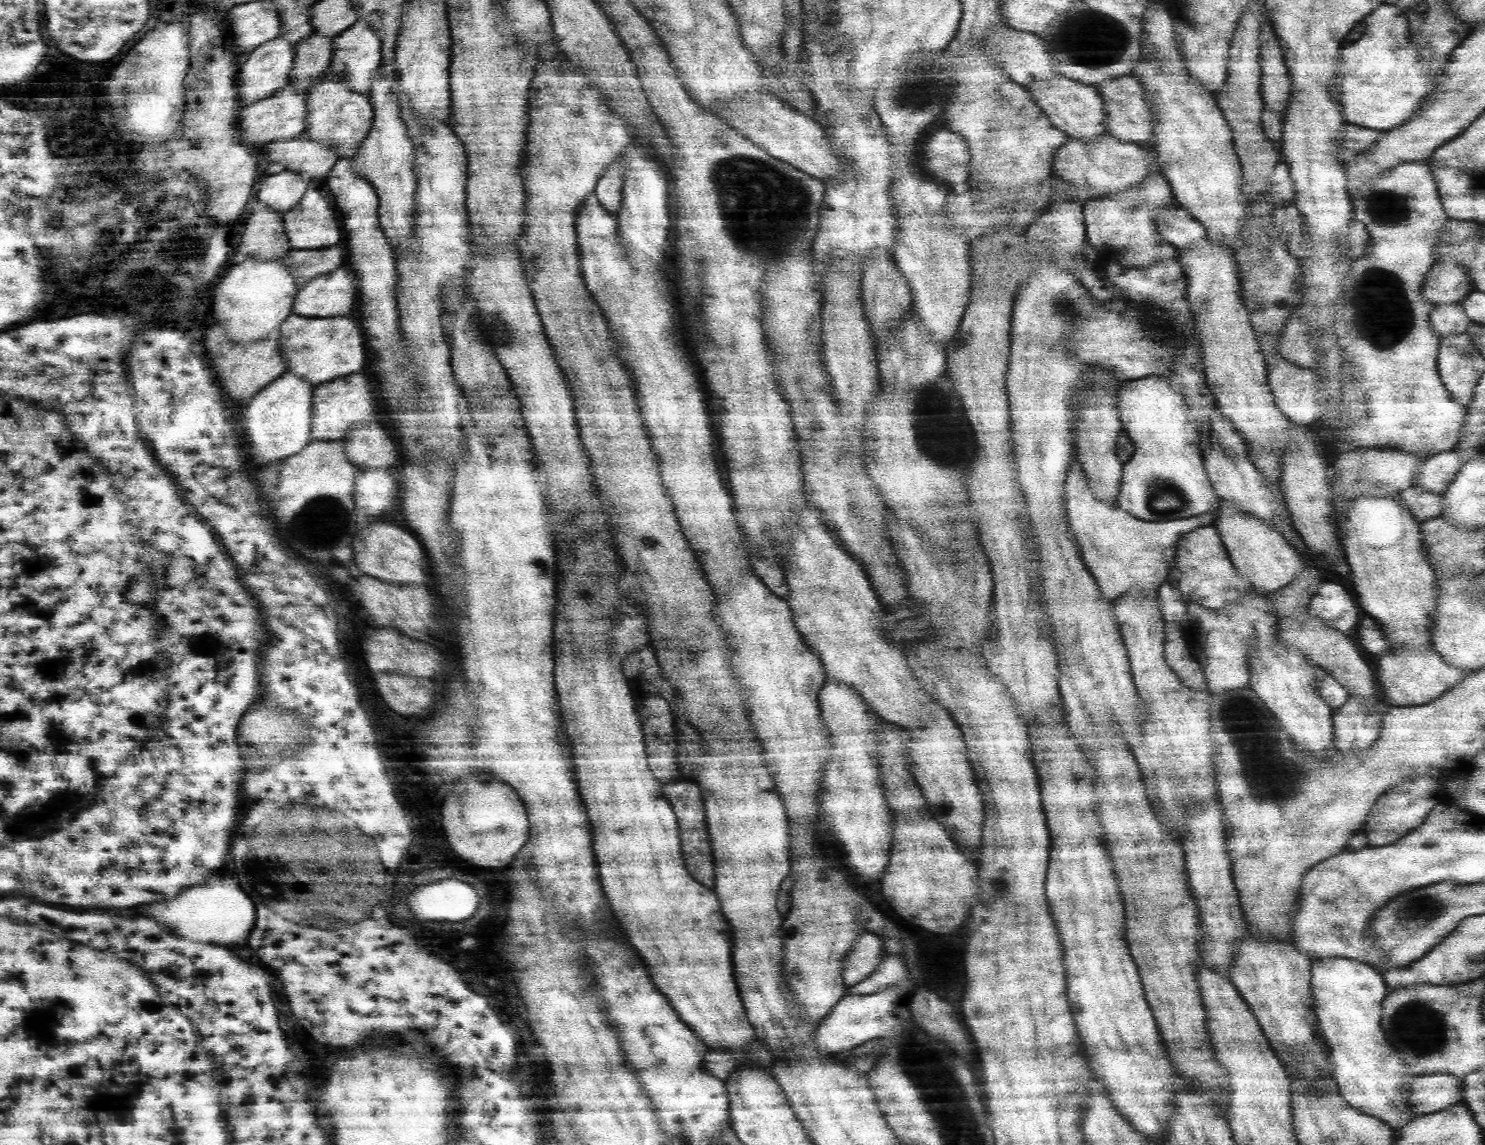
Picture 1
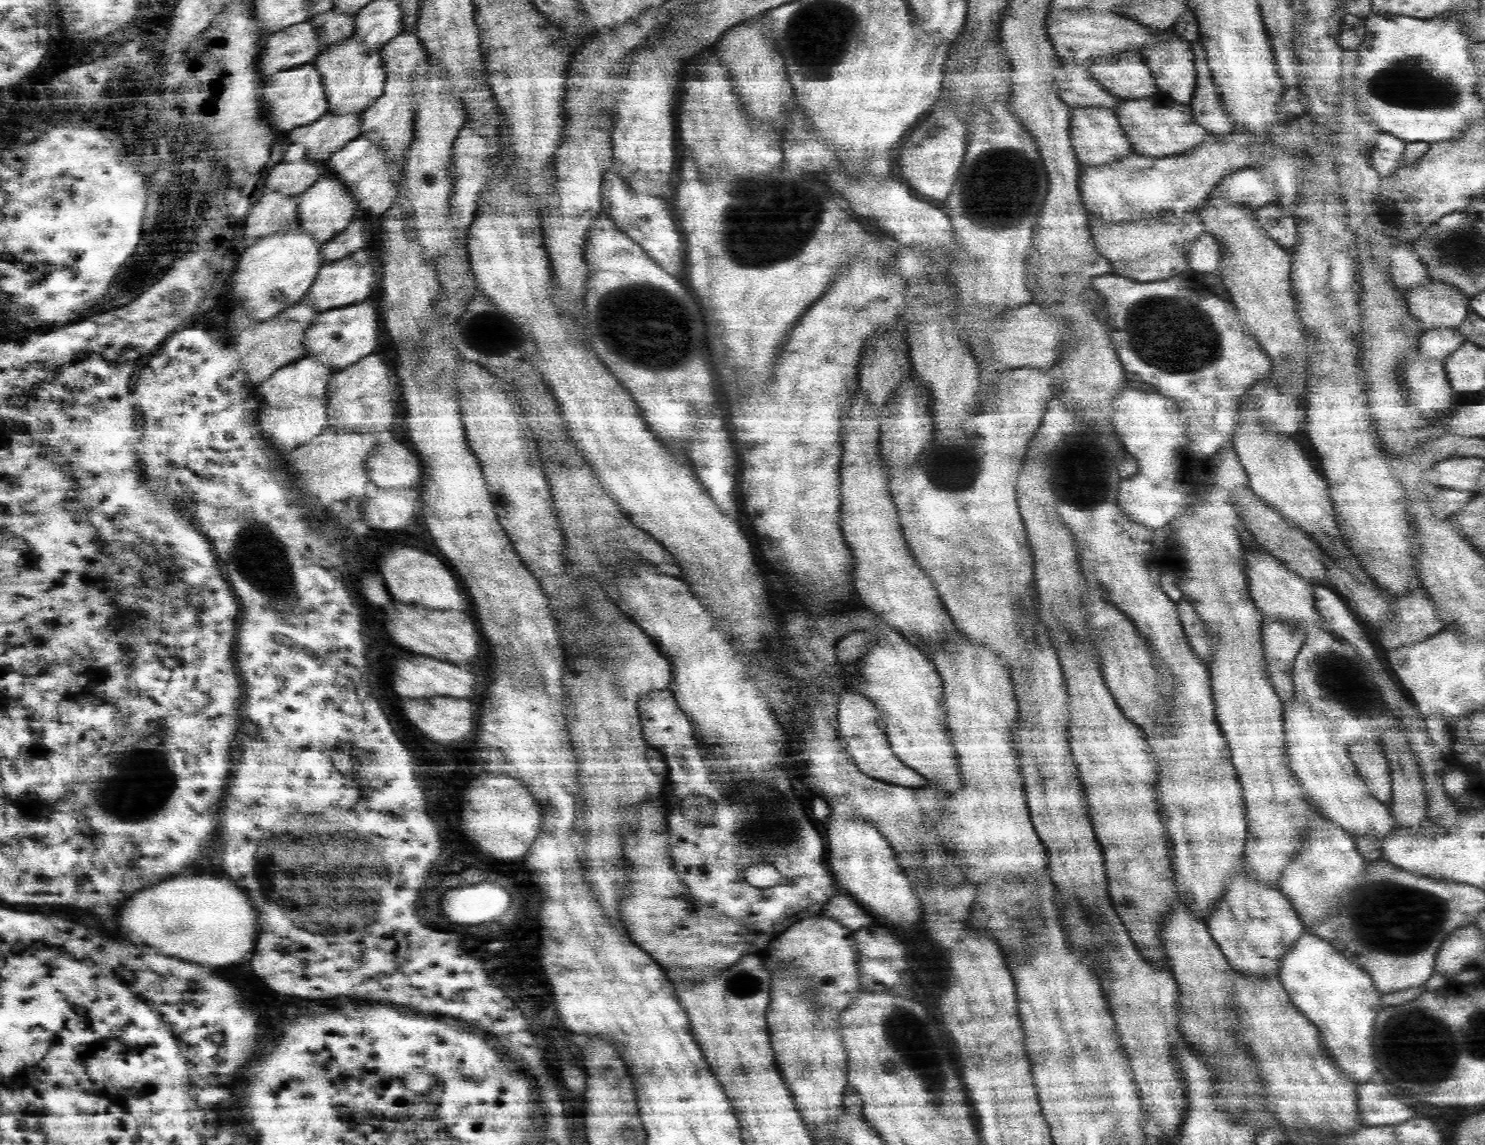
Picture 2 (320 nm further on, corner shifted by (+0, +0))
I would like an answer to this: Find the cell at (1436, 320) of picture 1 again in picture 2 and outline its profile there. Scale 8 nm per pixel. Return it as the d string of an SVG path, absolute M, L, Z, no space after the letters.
M1430 328L1419 338L1422 354L1444 361L1465 342L1464 334L1454 328Z

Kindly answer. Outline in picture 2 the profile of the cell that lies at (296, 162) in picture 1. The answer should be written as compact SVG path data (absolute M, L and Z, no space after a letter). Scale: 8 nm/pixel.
M328 112L310 126L294 128L290 132L290 140L302 144L306 149L306 157L312 160L330 158L345 144L361 135L360 114L350 113L335 115Z

